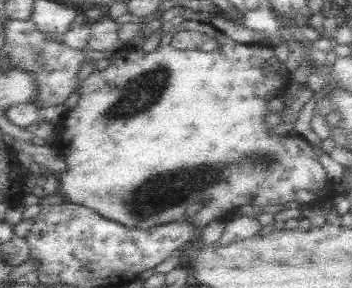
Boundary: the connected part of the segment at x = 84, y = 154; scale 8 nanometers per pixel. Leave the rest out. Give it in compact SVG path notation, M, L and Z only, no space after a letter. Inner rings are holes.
M184 20L178 25L173 25L171 30L161 39L158 47L152 52L144 52L136 49L135 52L122 50L115 52L100 68L95 69L80 87L80 100L74 109L70 109L59 121L56 135L50 142L51 147L58 156L66 163L66 171L58 172L58 185L56 192L60 193L65 201L72 204L84 206L95 214L105 217L108 221L115 221L127 229L156 229L167 222L188 220L199 231L213 221L222 220L222 215L230 209L242 205L266 205L285 204L288 201L299 201L301 204L308 204L312 199L324 199L324 189L328 187L328 179L325 170L320 165L319 155L314 147L298 134L276 137L268 133L268 127L264 125L264 118L268 114L266 101L292 90L293 81L291 72L284 63L280 63L274 53L274 47L270 45L249 45L238 43L216 27L209 23L197 20ZM181 31L199 31L207 36L214 37L220 45L220 49L214 52L203 52L199 49L187 49L181 51L172 47L172 38ZM205 201L205 206L195 215L186 215L186 209L196 203Z

